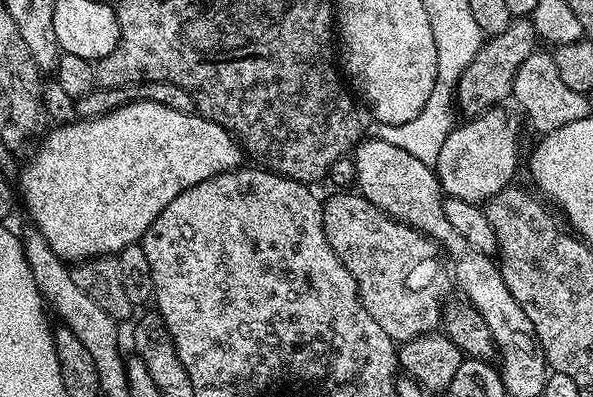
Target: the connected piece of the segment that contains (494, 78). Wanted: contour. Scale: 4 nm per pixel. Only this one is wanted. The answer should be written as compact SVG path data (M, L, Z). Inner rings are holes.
M528 17L513 18L505 31L485 38L478 53L474 53L474 61L466 65L466 73L462 73L456 86L455 106L459 114L461 111L464 117L481 115L484 111L503 104L503 99L507 100L511 96L514 77L522 61L526 61L526 57L530 57L537 50L536 30Z

